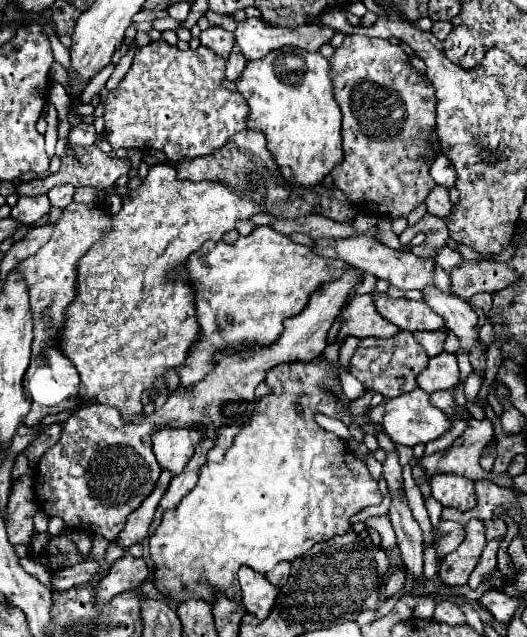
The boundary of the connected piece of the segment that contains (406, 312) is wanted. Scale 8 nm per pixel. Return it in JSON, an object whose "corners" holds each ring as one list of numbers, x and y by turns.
{"corners":[[381,293,375,299,375,307,381,317,395,323,401,331,439,331,445,321,433,313,423,301,409,301,409,299,393,299]]}

